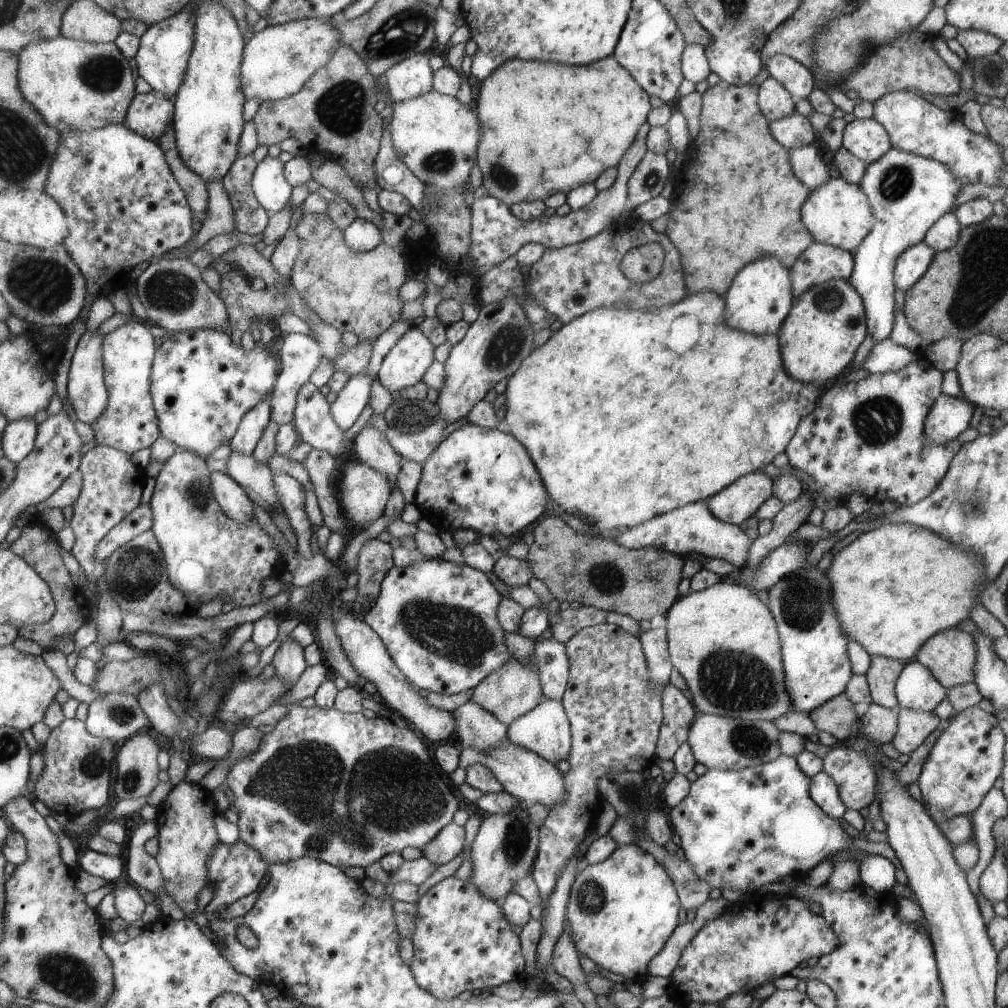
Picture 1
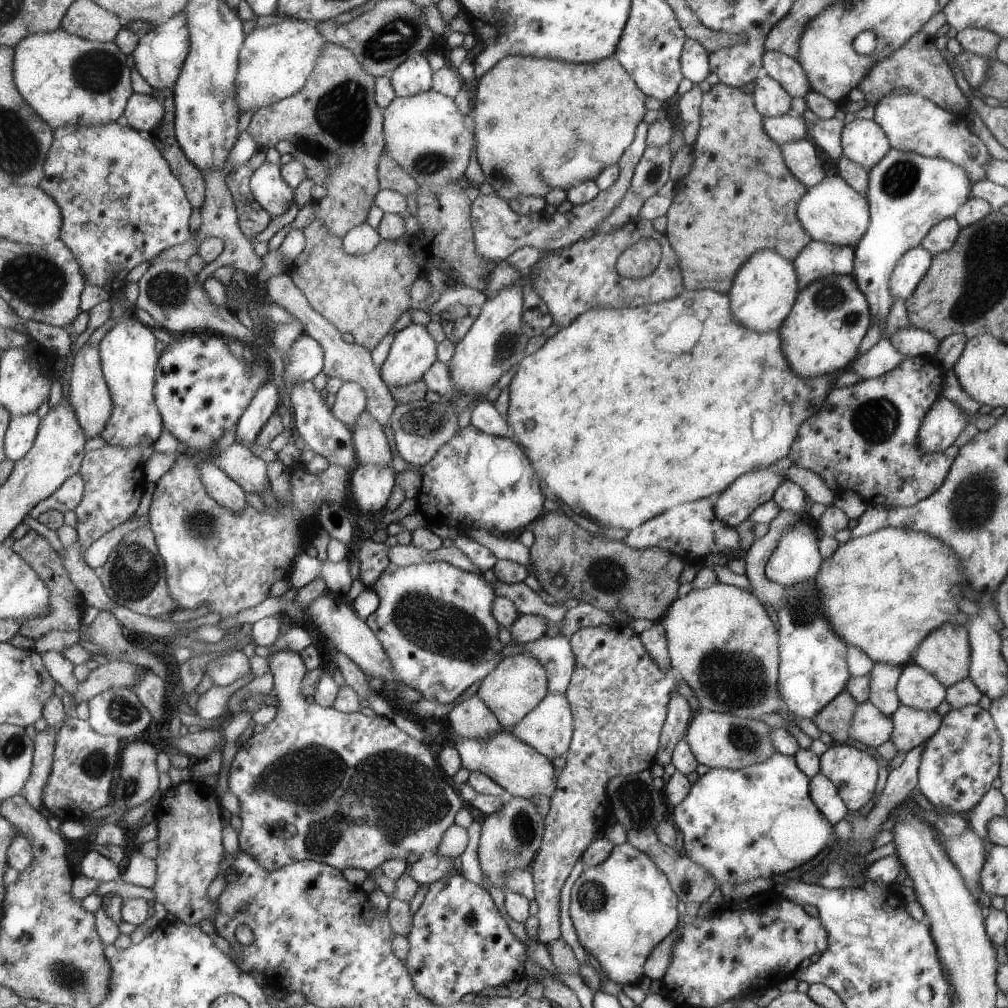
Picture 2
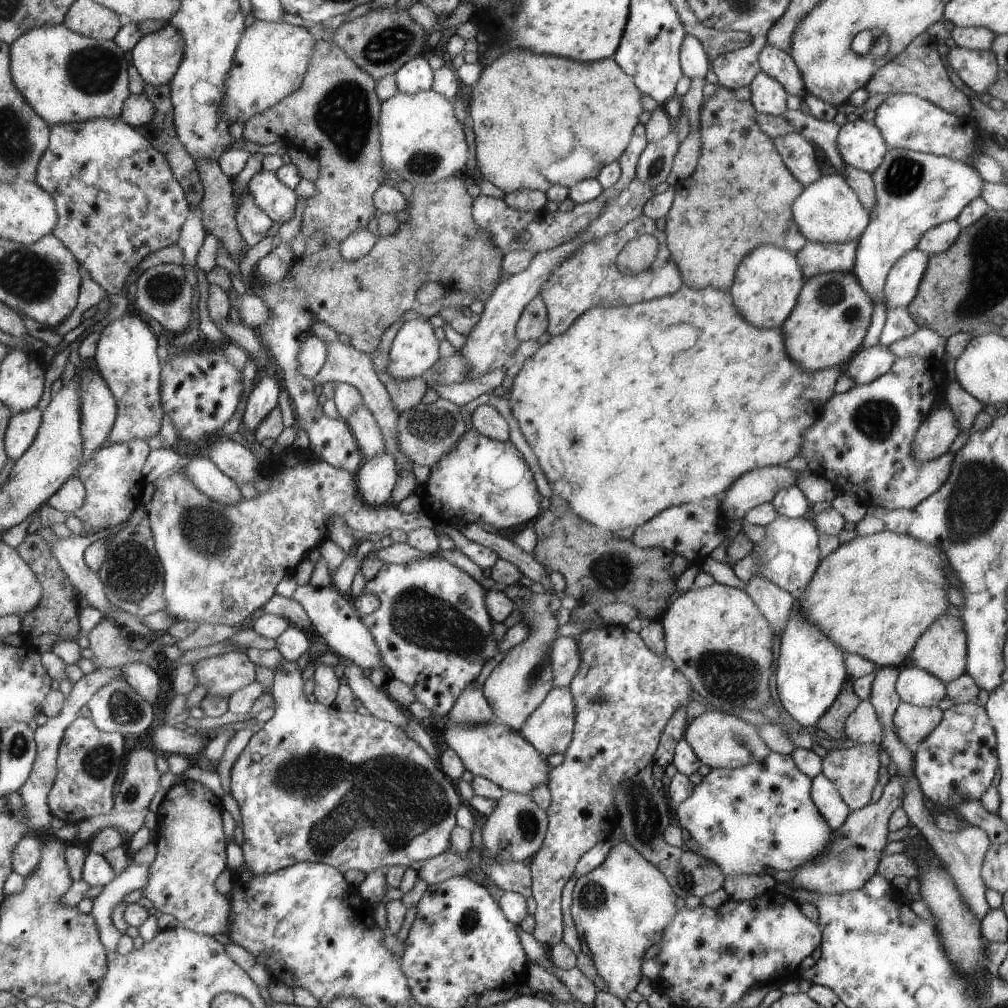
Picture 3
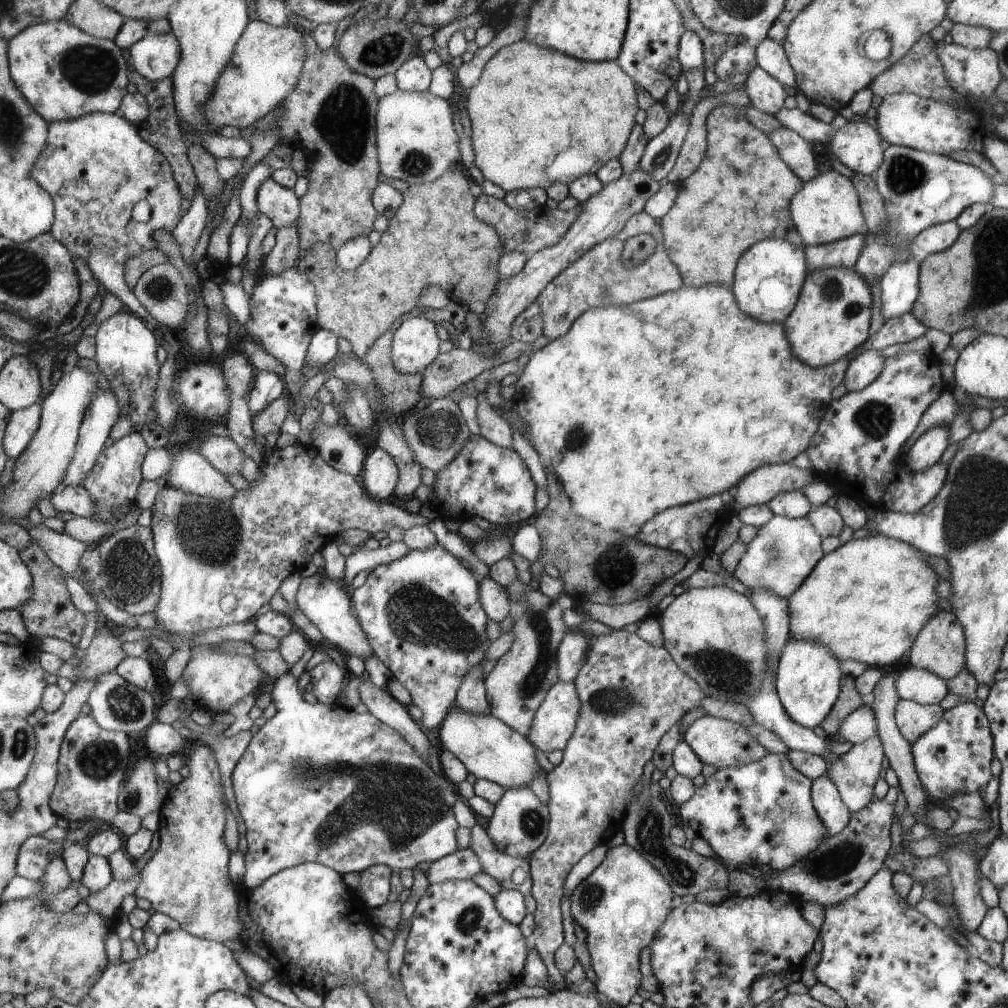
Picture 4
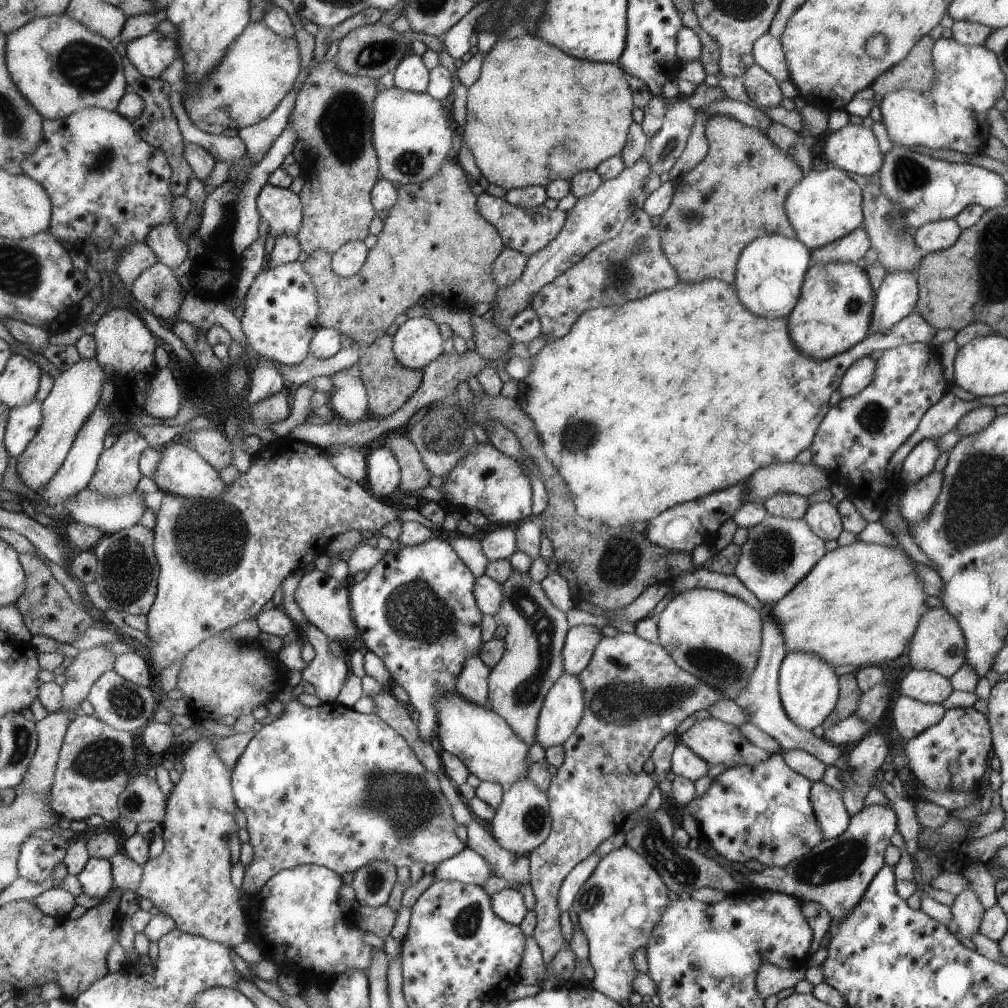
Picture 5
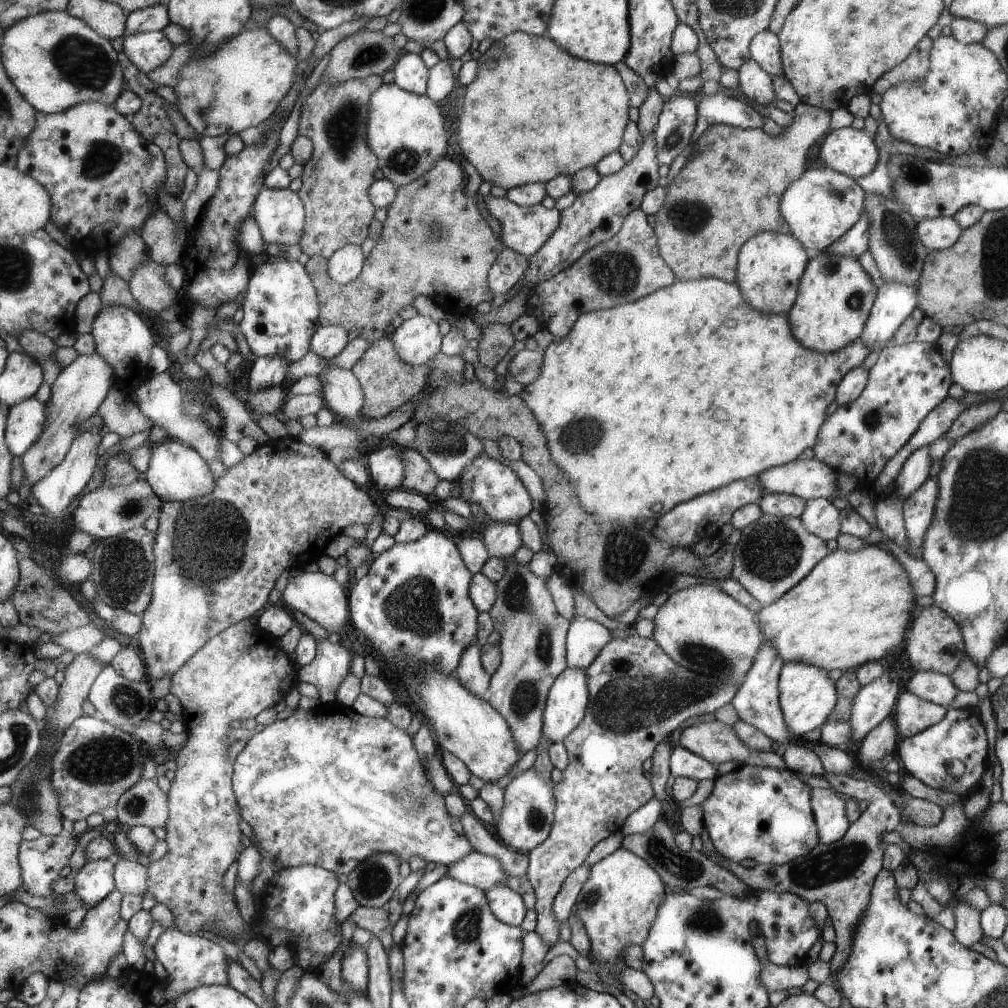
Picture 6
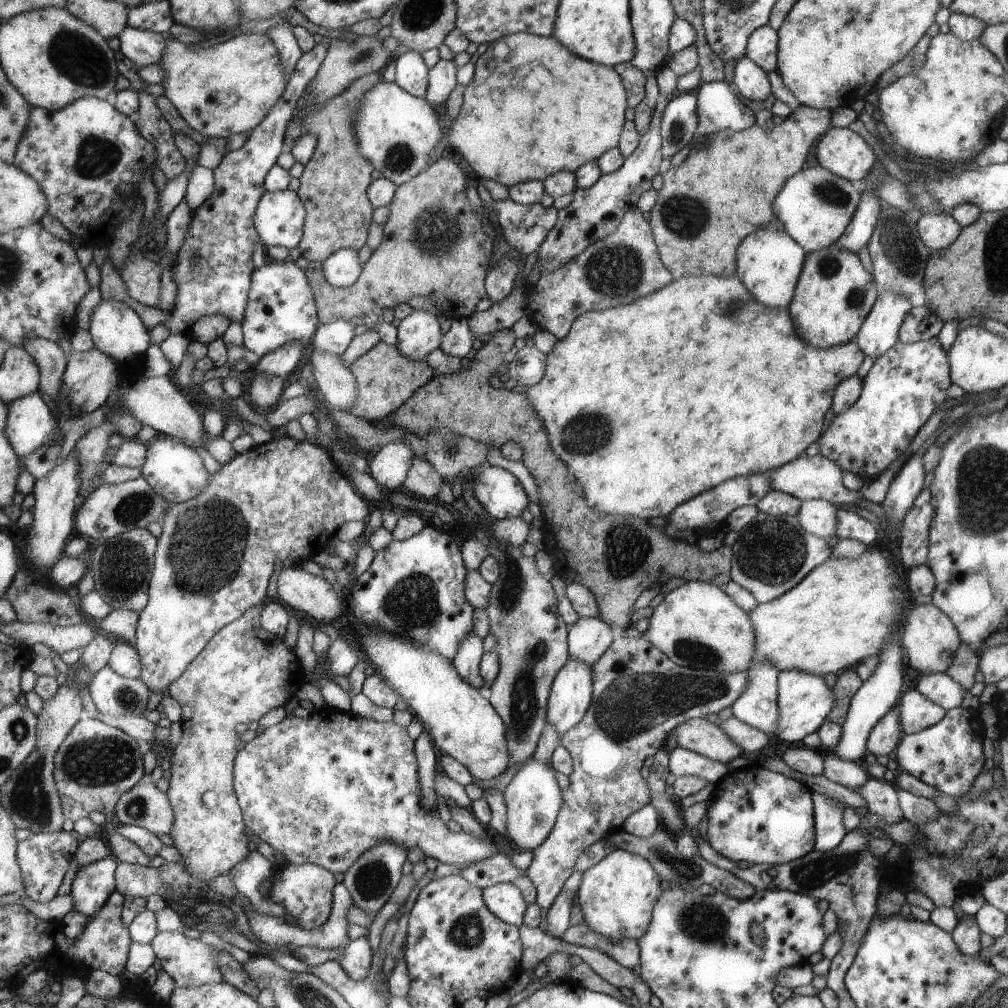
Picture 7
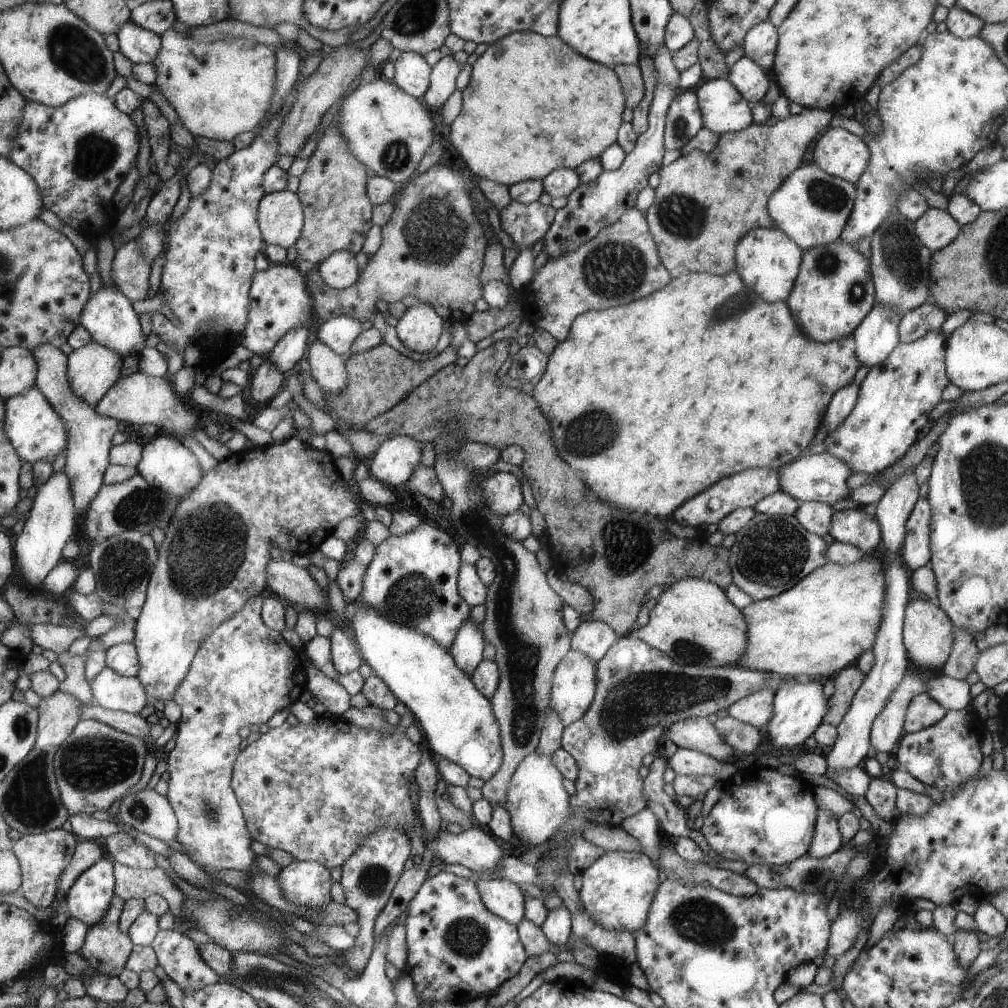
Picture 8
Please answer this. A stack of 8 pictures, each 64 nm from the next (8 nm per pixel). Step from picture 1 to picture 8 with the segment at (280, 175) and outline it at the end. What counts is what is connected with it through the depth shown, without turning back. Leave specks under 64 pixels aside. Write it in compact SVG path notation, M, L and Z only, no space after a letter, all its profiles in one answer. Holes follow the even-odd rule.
M286 189L269 193L262 200L258 221L267 245L288 249L297 243L304 230L304 206L296 193Z

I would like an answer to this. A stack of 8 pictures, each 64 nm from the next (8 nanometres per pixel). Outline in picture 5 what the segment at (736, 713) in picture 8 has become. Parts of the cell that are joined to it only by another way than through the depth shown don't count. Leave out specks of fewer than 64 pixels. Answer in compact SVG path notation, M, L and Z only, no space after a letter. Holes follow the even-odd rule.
M763 603L763 610L760 613L764 614L764 638L761 640L757 666L754 668L753 675L750 676L749 684L734 701L738 707L742 708L746 717L748 716L748 721L773 737L784 751L799 749L812 754L826 767L834 767L837 759L844 755L840 748L828 743L824 738L817 738L812 731L798 728L788 719L783 710L781 695L779 694L779 669L787 652L783 646L780 630L769 616L773 604Z

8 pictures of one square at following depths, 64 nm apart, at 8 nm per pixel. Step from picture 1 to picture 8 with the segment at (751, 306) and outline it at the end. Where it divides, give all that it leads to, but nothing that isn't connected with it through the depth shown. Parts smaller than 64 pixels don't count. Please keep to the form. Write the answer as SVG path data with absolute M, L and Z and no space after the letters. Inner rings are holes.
M754 228L742 236L737 244L735 270L741 274L742 281L753 290L753 293L760 293L766 301L786 301L796 283L803 255L804 250L801 246L780 229Z

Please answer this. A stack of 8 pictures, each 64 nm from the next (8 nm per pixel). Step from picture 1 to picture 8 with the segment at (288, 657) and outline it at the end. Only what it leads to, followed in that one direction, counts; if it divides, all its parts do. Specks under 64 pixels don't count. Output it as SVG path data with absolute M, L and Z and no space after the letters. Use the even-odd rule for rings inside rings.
M339 714L332 716L332 718L316 716L314 724L303 724L290 715L282 726L270 729L256 742L252 742L247 748L244 748L236 761L232 786L234 792L237 793L238 801L241 802L242 809L245 810L246 825L253 833L254 840L258 840L268 848L280 849L290 853L295 861L315 861L331 870L338 866L342 867L343 863L359 848L364 838L379 827L401 829L410 838L409 834L412 826L414 826L415 817L412 800L407 790L408 780L414 777L414 772L420 767L423 754L421 745L413 744L405 736L402 728L393 727L397 730L396 733L385 734L348 725L339 720ZM421 818L420 823L422 827L425 846L431 847L435 851L435 854L438 856L438 858L442 858L443 862L448 863L449 865L459 864L470 869L474 873L479 873L480 875L482 875L483 873L492 873L495 869L498 869L501 861L505 858L504 852L502 852L502 848L500 848L498 844L496 844L495 838L492 835L488 836L488 834L484 834L484 832L477 826L474 826L468 831L460 832L458 835L452 835L450 832L443 832L441 830L441 832L438 834L437 840L433 840L433 842L430 843L427 840L427 831L425 830L423 823L421 822Z

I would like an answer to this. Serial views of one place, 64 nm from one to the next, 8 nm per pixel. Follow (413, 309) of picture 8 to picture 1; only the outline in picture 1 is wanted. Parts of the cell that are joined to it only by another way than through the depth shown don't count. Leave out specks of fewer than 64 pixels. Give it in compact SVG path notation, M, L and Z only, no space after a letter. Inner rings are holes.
M413 325L382 360L378 373L380 383L396 394L421 382L426 370L435 362L435 348L422 330Z

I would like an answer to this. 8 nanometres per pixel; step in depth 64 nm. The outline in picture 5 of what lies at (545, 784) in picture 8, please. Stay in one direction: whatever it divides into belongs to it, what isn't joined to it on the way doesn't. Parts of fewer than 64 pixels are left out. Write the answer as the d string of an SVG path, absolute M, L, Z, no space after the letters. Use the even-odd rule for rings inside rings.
M530 776L522 777L505 792L492 822L492 835L502 848L517 856L530 855L552 832L553 816L547 790L543 791Z

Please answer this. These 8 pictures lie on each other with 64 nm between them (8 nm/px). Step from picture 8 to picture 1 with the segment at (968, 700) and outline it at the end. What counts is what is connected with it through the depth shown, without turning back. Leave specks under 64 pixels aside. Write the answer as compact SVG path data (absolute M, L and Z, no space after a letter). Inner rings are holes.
M917 661L904 664L895 694L899 707L916 711L934 711L947 698L947 690Z

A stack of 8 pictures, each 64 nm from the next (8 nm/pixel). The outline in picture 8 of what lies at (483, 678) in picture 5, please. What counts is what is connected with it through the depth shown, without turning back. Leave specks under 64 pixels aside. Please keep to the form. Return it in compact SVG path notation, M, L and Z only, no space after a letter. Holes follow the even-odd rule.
M470 616L462 622L453 644L449 647L449 652L453 654L458 666L472 678L474 670L483 660L483 651L486 646L487 641L483 636L483 631Z

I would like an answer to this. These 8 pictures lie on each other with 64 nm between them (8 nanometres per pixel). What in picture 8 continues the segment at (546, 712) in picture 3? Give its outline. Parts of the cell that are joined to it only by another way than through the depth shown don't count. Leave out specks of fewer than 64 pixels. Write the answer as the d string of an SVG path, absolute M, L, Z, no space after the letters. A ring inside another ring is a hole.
M571 649L553 675L551 704L565 726L581 719L591 708L597 693L599 662Z

